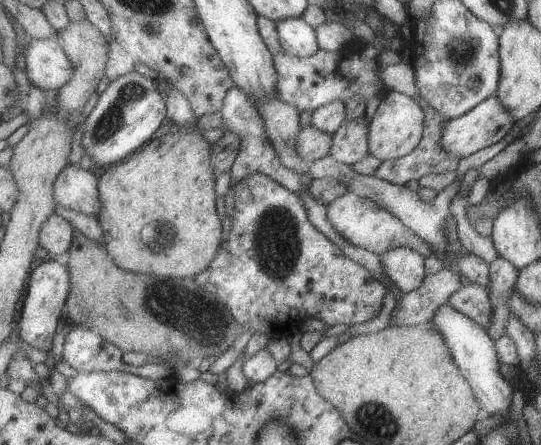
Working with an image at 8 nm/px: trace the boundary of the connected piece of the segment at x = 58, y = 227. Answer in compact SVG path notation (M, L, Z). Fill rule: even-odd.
M53 214L44 225L41 246L47 248L53 256L71 254L72 245L76 240L76 231L74 224L64 218L64 215Z

